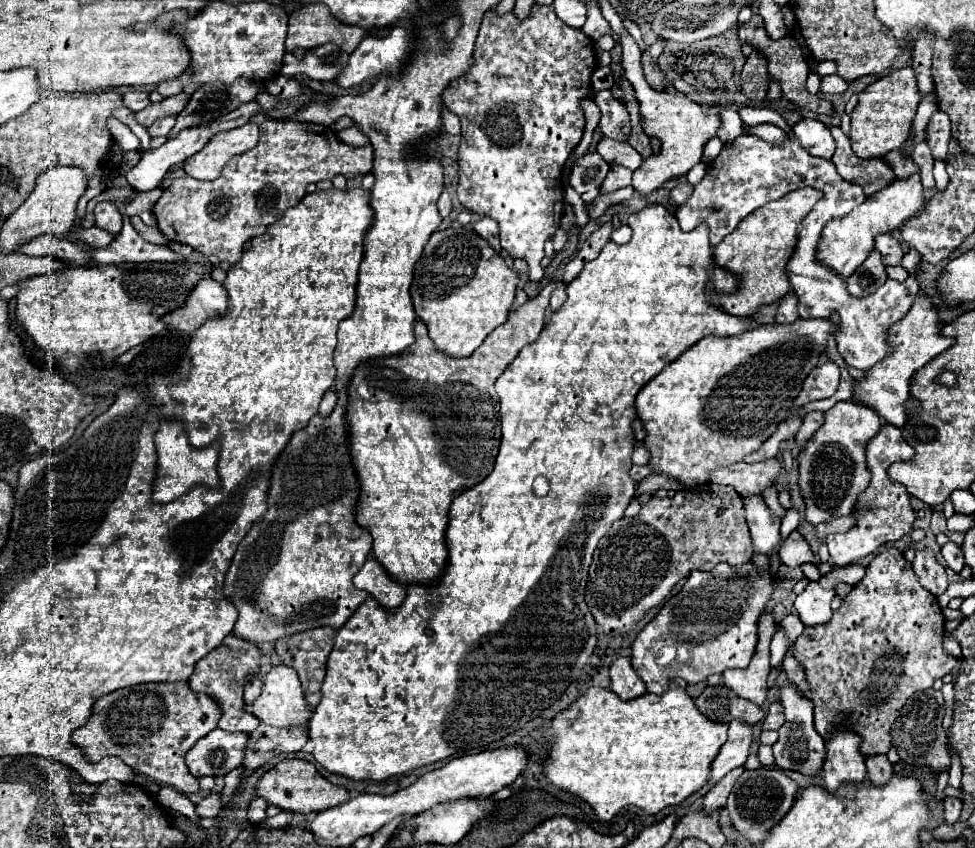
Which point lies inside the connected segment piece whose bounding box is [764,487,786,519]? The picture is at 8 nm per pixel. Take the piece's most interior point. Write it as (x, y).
(771, 496)

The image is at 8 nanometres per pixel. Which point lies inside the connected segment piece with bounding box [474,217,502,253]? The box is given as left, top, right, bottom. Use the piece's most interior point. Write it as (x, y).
(487, 229)

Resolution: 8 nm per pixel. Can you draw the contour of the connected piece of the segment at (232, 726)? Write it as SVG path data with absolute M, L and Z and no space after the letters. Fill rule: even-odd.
M228 637L222 643L222 647L210 651L206 657L202 657L196 663L188 685L190 685L190 689L196 689L196 693L204 693L216 701L216 705L220 707L220 713L222 713L222 717L218 721L220 729L252 733L260 725L260 721L244 709L244 687L252 679L260 677L260 659L262 659L262 653L254 643ZM224 657L230 657L230 661L224 661Z

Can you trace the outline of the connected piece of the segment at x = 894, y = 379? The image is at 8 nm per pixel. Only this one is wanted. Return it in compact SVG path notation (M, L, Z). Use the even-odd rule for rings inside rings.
M918 293L908 315L902 321L894 323L890 329L890 343L894 345L892 353L882 361L882 365L878 363L874 369L866 373L864 379L858 381L854 401L860 401L876 409L884 421L902 427L907 421L902 403L910 397L910 377L918 369L922 369L928 361L932 361L936 355L940 355L942 351L954 345L954 337L944 337L940 331L942 331L942 323L940 323L938 309L932 305L928 295Z

